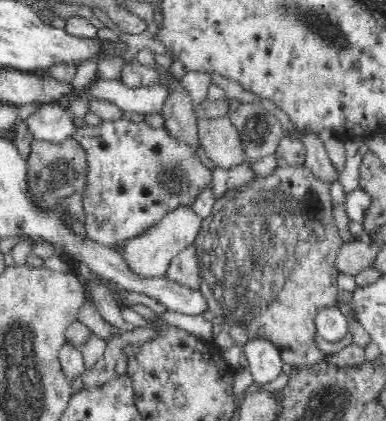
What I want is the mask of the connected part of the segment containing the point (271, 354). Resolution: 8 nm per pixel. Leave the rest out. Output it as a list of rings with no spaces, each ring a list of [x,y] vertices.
[[[252,337],[245,343],[243,352],[246,366],[254,381],[265,384],[281,374],[284,365],[280,349],[263,337]]]

